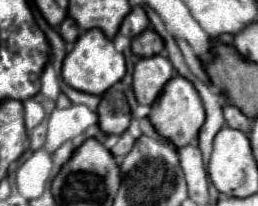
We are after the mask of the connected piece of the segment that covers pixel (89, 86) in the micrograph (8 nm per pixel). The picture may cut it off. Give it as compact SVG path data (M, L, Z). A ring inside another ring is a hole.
M88 29L80 35L80 39L76 39L74 49L66 55L64 63L62 63L62 79L84 93L90 95L102 95L104 91L108 91L114 83L118 83L126 73L126 63L124 63L124 55L118 53L114 49L112 39L108 39L100 29Z

